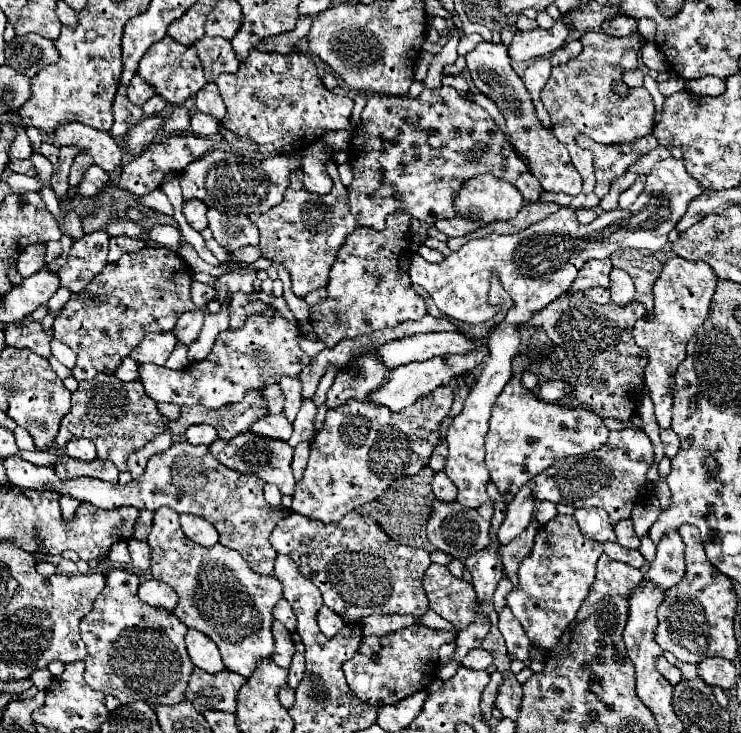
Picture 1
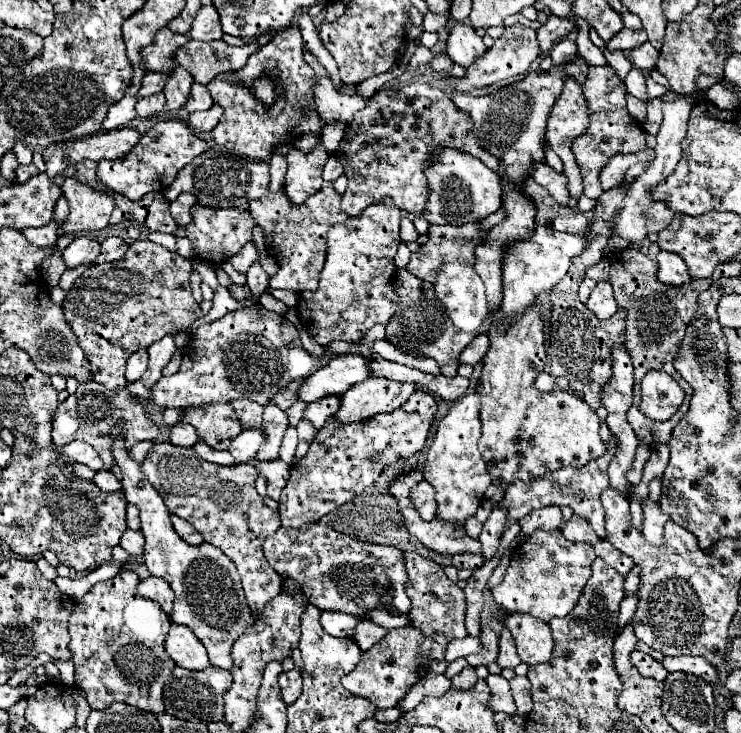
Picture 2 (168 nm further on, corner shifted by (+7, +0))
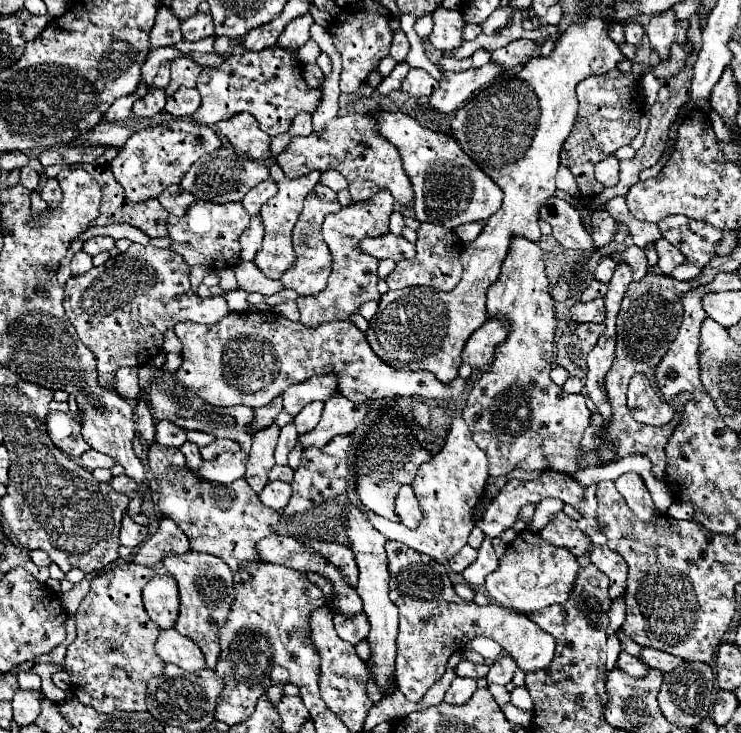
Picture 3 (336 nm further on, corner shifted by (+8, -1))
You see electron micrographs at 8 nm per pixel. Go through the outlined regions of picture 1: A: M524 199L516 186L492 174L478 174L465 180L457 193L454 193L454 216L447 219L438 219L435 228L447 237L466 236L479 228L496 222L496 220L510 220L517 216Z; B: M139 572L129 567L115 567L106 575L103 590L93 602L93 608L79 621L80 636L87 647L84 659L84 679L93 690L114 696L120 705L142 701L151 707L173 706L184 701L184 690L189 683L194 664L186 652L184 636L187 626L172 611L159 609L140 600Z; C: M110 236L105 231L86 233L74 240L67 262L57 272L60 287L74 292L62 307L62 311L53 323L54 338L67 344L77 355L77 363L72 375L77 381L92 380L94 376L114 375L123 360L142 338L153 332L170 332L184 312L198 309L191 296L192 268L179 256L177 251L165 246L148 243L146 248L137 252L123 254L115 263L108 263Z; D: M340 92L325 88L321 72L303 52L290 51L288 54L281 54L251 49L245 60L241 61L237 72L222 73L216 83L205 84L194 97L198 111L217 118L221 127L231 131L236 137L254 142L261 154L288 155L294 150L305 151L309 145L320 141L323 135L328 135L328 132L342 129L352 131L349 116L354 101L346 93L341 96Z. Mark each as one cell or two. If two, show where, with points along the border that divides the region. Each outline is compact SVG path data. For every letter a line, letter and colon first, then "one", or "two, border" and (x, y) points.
A: one
B: one
C: two, border (107, 262), (80, 291), (74, 293)
D: two, border (216, 83), (225, 106), (224, 115), (219, 120)

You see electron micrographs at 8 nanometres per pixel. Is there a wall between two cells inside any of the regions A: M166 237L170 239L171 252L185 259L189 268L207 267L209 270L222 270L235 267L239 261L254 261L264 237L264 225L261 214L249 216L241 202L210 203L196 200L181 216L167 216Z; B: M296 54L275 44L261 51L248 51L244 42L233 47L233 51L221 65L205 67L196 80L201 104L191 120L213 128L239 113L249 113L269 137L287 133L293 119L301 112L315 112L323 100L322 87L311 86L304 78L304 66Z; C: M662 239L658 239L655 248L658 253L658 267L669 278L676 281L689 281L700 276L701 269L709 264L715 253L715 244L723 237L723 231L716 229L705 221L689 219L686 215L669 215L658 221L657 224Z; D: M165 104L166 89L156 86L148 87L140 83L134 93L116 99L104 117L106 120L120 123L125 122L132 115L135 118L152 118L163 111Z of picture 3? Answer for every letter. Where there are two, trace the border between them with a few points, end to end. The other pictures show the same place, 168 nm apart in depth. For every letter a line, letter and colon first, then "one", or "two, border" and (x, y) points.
A: two, border (250, 217), (248, 224), (239, 237), (239, 256), (242, 260)
B: one
C: two, border (662, 239), (667, 239), (684, 257), (684, 261), (668, 274)
D: two, border (148, 87), (144, 95), (132, 105), (131, 112), (133, 114)

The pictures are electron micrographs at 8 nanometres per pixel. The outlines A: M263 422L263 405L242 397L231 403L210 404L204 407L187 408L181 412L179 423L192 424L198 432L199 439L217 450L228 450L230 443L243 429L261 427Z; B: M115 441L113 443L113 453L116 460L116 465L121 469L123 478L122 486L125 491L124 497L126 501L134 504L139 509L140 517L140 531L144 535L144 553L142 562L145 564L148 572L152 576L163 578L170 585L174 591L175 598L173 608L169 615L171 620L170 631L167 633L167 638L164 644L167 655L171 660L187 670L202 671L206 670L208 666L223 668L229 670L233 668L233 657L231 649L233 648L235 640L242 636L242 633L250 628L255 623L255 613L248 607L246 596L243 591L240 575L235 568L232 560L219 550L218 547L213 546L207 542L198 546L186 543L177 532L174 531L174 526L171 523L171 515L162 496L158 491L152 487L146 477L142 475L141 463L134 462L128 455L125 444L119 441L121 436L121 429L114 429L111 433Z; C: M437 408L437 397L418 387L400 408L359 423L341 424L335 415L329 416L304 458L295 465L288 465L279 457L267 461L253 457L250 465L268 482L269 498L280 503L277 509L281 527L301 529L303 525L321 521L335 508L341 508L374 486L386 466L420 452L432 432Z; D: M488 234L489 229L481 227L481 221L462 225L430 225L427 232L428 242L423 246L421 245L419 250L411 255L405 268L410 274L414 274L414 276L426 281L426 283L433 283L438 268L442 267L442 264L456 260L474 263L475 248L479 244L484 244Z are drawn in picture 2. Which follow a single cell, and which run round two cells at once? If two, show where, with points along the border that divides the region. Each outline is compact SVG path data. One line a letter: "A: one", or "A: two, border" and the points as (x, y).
A: two, border (231, 403), (234, 414), (243, 428)
B: two, border (172, 622), (185, 625), (195, 635), (205, 648), (208, 661), (211, 664)
C: two, border (291, 465), (287, 482), (280, 491), (279, 500)
D: one

